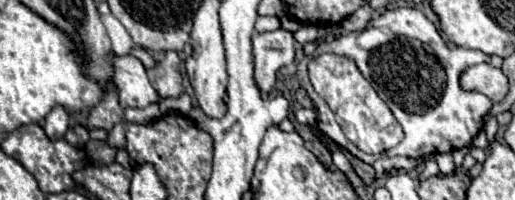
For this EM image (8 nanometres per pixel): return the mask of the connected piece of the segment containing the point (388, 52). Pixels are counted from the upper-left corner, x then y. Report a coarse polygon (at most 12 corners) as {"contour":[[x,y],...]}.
{"contour":[[366,26],[350,58],[404,128],[402,156],[468,146],[492,100],[460,88],[490,62]]}

